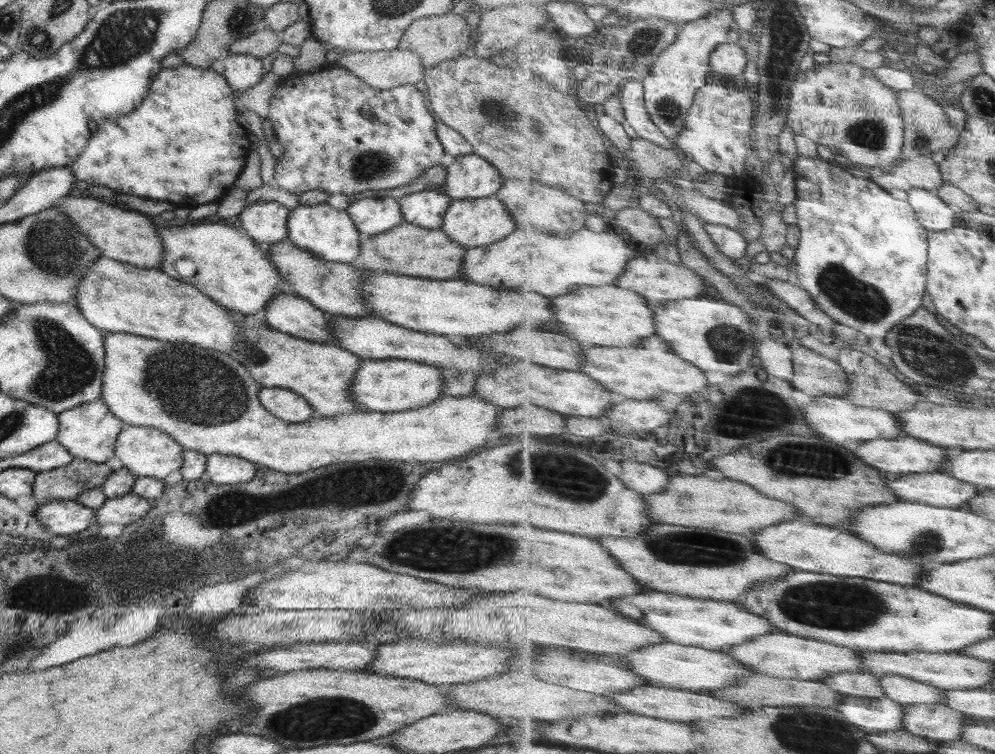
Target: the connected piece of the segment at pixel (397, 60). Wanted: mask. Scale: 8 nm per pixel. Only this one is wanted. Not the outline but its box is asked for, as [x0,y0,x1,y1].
[331,50,424,90]

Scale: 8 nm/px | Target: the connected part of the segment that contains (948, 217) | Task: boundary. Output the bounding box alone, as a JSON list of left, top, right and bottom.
[907,189,958,231]

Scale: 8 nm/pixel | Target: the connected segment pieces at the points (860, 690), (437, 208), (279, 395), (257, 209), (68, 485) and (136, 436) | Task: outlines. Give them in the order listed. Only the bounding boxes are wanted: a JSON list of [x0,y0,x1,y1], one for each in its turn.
[[821,671,887,698],[396,190,452,229],[258,387,318,422],[240,201,289,246],[31,458,113,503],[115,425,184,481]]

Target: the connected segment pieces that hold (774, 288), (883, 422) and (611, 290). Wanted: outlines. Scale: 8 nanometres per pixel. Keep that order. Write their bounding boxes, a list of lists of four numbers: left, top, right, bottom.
[[766,279,836,326],[804,396,906,444],[554,284,658,349]]

